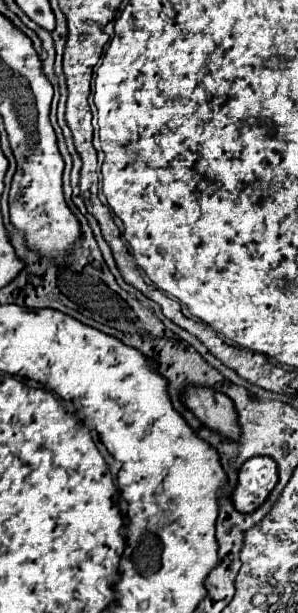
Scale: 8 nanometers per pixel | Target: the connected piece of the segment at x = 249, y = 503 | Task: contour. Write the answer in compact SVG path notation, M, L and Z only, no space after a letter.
M253 456L243 464L237 476L237 486L231 494L233 506L239 512L257 510L277 484L277 464L267 456Z

